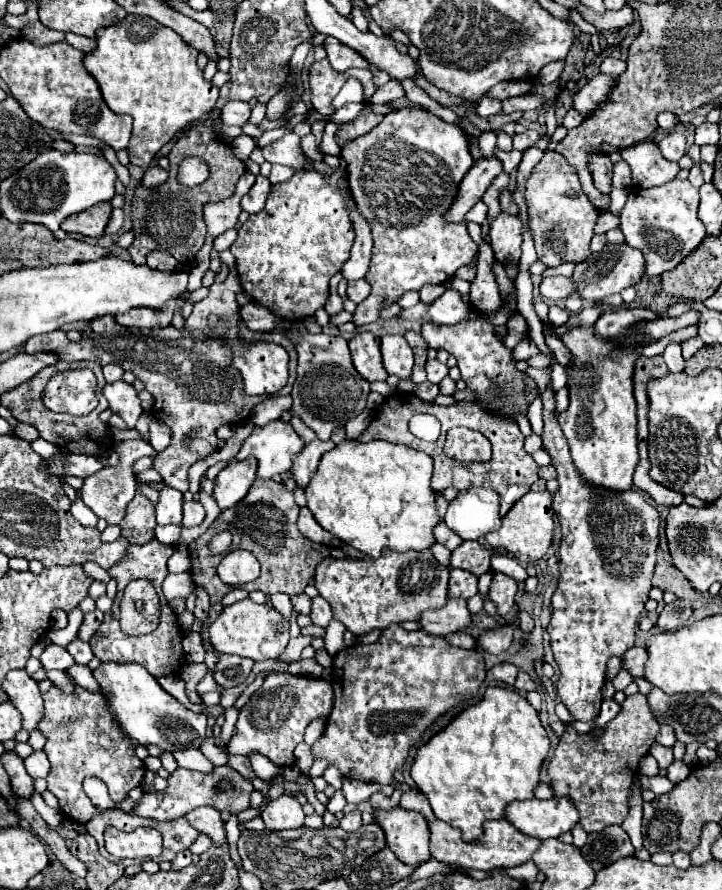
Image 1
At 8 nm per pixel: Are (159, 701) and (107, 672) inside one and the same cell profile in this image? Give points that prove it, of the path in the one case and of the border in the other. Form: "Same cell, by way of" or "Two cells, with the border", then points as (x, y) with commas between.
Same cell, by way of (151, 701)

